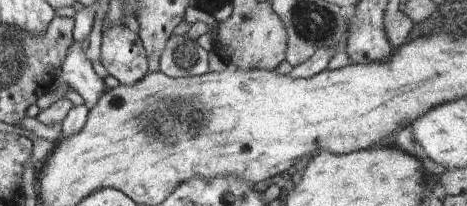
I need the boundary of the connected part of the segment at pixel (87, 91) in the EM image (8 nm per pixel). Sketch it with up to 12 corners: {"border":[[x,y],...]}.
{"border":[[76,42],[57,81],[92,110],[108,89]]}

